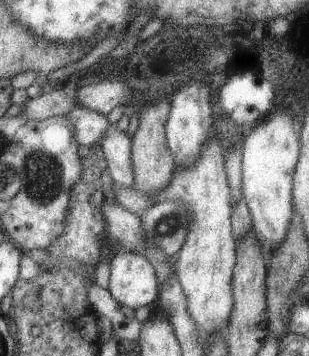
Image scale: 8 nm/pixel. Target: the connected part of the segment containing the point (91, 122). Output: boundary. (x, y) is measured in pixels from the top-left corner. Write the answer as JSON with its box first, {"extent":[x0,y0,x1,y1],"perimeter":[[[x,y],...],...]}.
{"extent":[65,106,109,146],"perimeter":[[[79,106],[73,107],[65,115],[65,119],[71,123],[73,137],[80,146],[99,144],[101,137],[105,135],[105,129],[109,127],[109,121],[104,115]]]}

